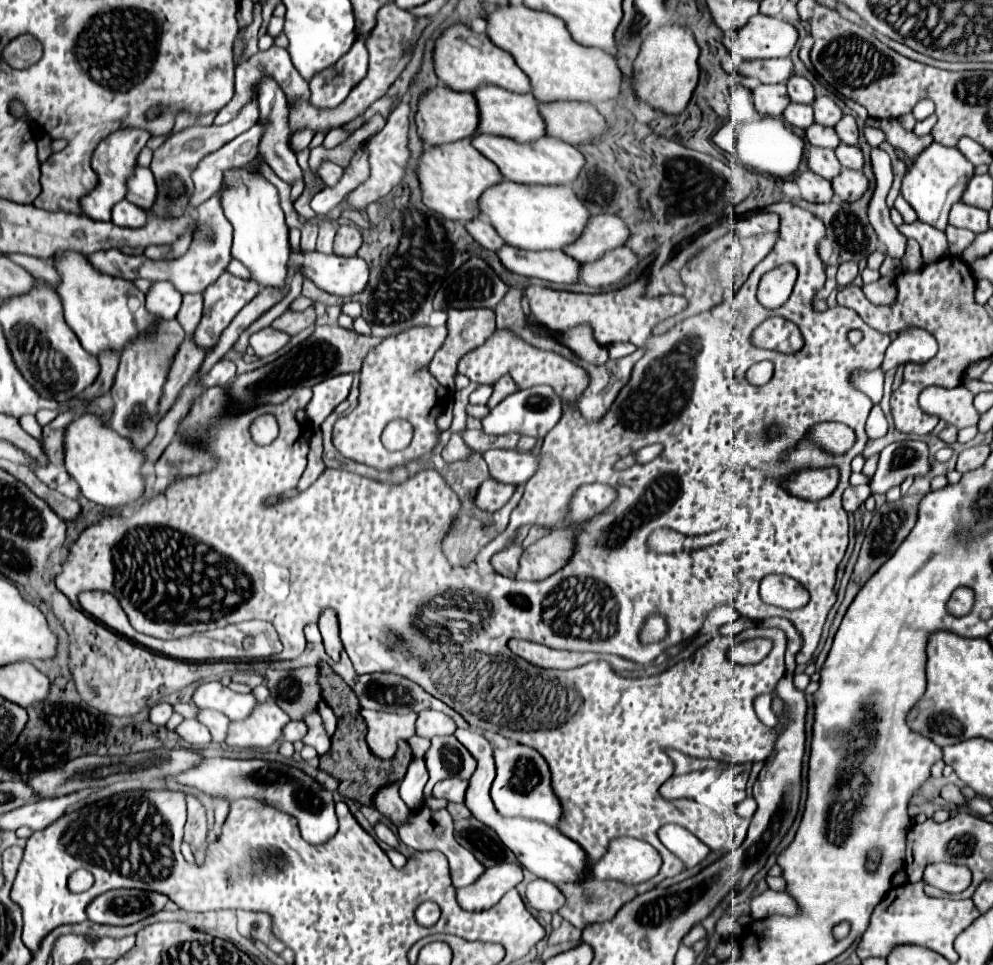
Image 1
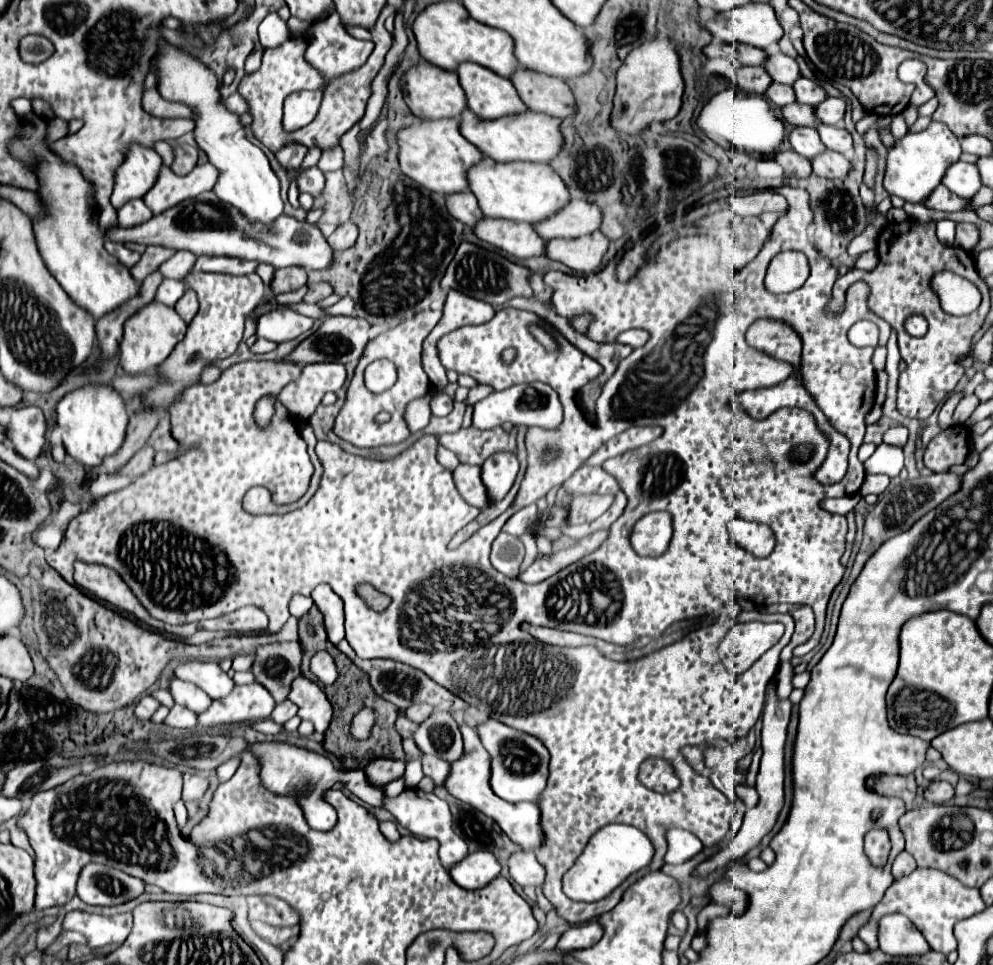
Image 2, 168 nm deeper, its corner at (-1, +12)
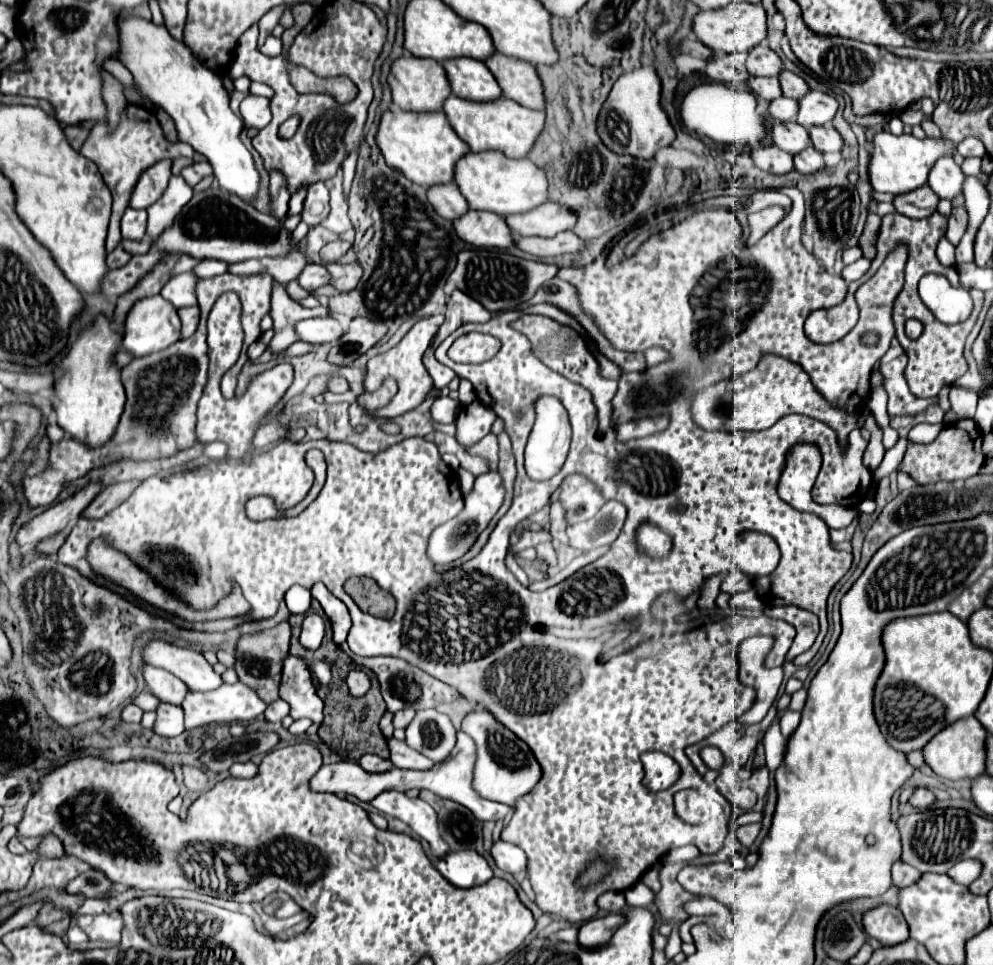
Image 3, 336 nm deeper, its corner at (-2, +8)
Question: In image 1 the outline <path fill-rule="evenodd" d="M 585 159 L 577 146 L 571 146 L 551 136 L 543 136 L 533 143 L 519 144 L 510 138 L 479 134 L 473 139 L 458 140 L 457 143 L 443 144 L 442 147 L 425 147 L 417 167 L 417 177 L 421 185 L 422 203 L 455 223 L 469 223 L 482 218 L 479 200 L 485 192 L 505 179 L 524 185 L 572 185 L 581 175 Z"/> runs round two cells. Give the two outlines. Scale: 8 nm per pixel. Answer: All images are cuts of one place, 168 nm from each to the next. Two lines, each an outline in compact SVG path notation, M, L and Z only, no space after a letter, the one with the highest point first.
M479 134L471 139L472 146L488 158L510 182L524 185L572 185L581 175L585 159L577 146L571 146L551 136L543 136L533 143L519 144L510 138Z
M471 139L443 144L442 147L425 147L419 159L417 177L421 185L422 203L455 223L469 223L482 218L481 196L505 180L497 166L472 146Z

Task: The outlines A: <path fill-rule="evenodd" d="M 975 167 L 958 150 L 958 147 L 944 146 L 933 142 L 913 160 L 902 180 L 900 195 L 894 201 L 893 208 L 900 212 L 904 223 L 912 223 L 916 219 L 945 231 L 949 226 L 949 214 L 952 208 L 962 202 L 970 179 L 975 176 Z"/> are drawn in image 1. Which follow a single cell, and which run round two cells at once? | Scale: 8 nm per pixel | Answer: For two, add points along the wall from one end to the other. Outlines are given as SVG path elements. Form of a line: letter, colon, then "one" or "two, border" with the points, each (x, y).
A: two, border (900, 194), (915, 211), (917, 218)

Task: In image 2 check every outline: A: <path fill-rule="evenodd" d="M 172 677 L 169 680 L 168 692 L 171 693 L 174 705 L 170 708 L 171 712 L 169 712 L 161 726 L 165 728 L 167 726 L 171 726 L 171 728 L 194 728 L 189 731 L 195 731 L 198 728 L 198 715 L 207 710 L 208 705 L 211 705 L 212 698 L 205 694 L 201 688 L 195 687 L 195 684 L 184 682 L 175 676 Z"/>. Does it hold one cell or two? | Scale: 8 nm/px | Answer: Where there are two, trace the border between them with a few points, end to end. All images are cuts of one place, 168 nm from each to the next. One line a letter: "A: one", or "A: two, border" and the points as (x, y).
A: two, border (174, 705), (183, 705), (197, 715)

